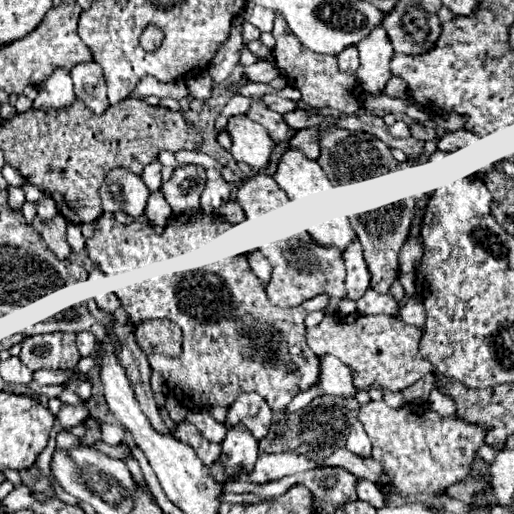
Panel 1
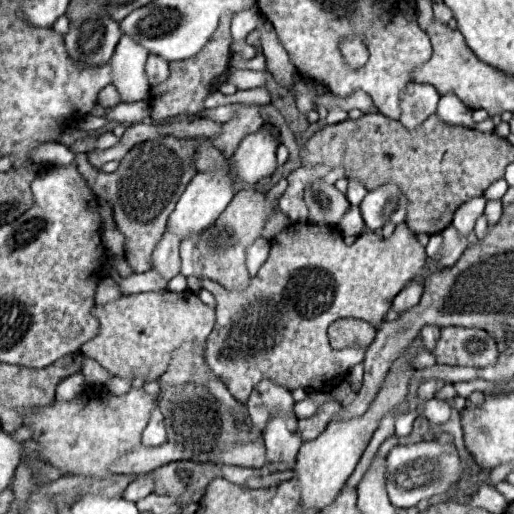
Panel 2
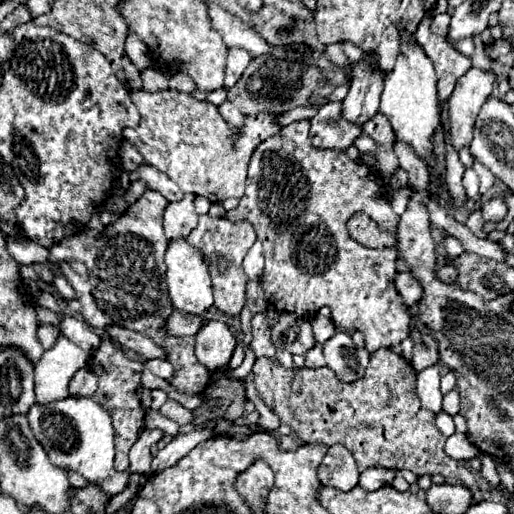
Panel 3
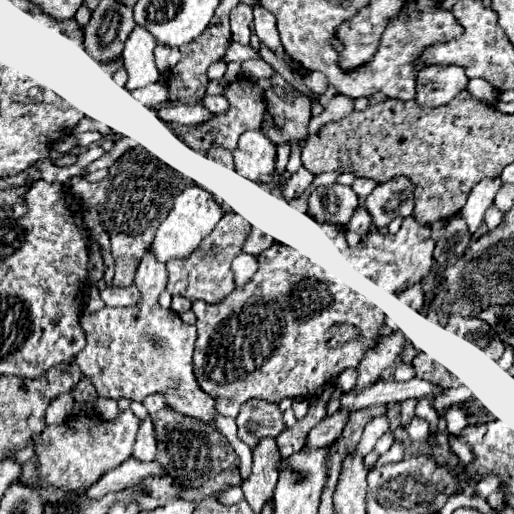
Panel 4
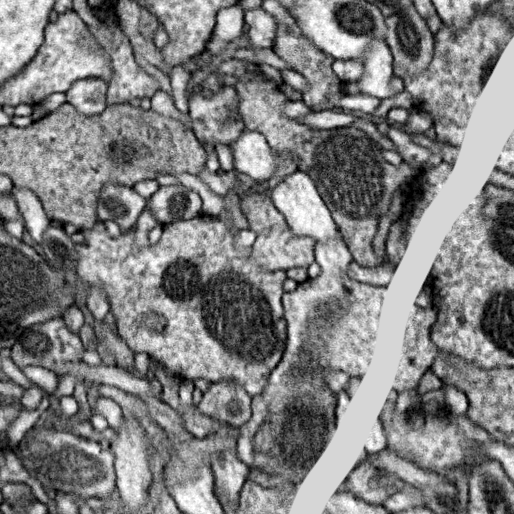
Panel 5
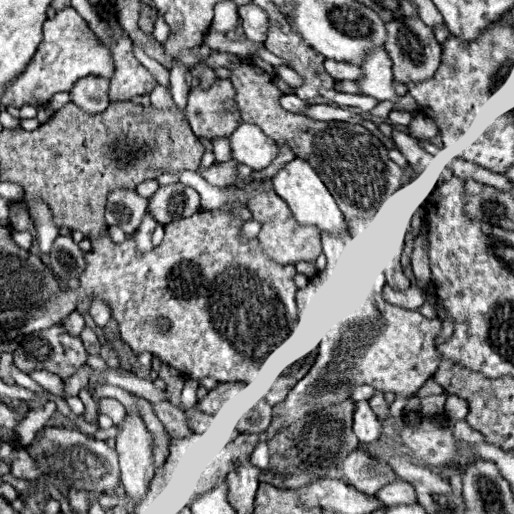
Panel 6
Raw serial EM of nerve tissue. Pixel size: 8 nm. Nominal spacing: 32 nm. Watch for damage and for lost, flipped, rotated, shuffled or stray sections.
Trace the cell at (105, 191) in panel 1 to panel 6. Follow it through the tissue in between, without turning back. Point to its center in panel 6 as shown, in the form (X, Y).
(124, 208)

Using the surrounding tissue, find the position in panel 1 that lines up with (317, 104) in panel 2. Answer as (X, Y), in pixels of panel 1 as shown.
(189, 93)

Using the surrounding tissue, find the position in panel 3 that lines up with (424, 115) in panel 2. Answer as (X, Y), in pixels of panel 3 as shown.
(351, 461)

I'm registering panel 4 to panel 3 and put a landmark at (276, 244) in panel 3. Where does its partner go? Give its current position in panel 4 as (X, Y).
(261, 292)

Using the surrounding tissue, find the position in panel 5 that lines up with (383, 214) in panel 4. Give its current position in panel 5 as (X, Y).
(125, 214)

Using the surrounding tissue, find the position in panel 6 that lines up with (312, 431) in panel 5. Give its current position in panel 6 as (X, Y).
(331, 434)

